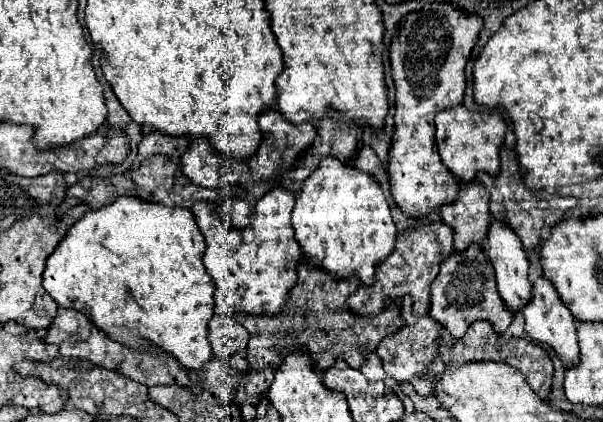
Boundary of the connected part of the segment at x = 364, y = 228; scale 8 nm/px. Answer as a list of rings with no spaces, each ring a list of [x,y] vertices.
[[[335,156],[321,160],[317,170],[309,176],[309,180],[305,180],[293,208],[293,228],[303,254],[309,256],[315,266],[325,268],[331,276],[337,278],[347,278],[357,274],[361,278],[361,284],[375,282],[373,276],[375,264],[379,264],[383,258],[387,258],[387,254],[391,254],[397,238],[397,228],[391,216],[391,208],[385,200],[385,194],[377,178],[365,170],[359,170],[349,162],[335,160]]]

